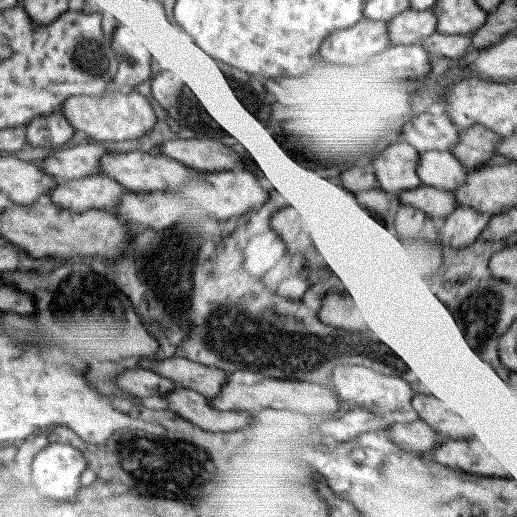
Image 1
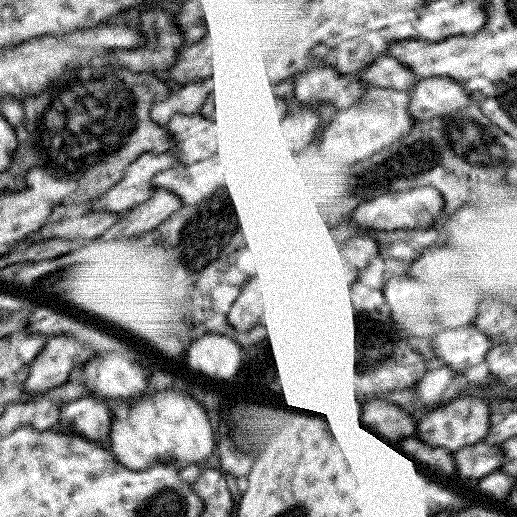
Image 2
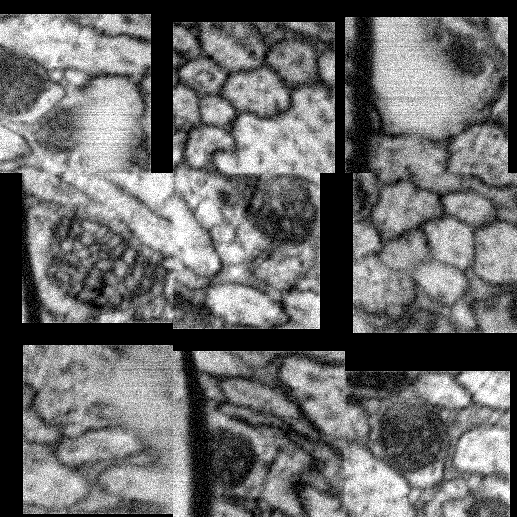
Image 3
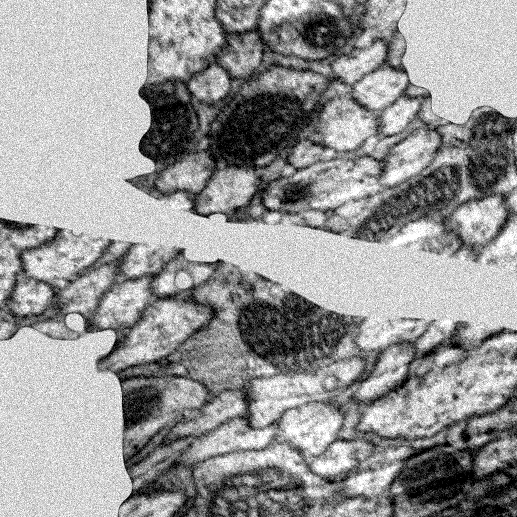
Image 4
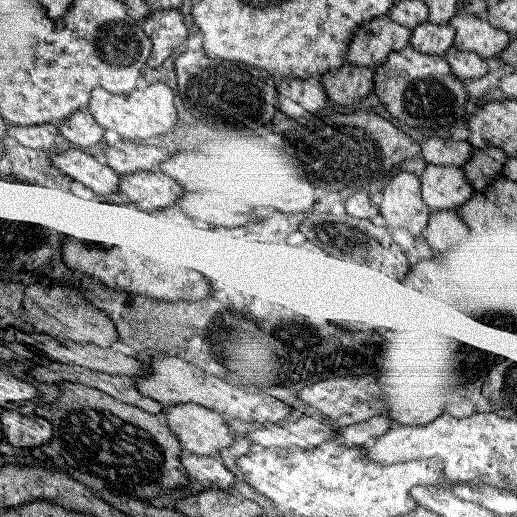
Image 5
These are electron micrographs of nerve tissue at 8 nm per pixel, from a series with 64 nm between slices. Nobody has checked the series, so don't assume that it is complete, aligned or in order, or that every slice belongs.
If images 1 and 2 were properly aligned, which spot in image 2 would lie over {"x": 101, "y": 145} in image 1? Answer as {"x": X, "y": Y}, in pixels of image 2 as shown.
{"x": 134, "y": 396}

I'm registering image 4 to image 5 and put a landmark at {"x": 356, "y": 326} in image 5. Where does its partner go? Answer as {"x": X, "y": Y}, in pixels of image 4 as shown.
{"x": 360, "y": 201}

